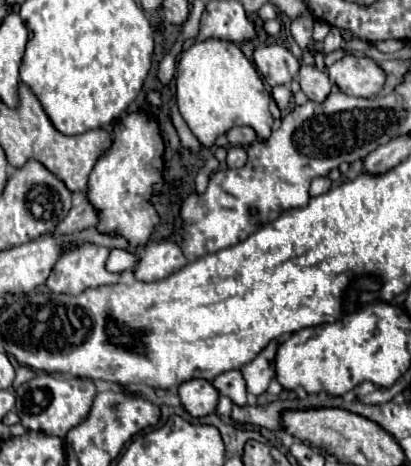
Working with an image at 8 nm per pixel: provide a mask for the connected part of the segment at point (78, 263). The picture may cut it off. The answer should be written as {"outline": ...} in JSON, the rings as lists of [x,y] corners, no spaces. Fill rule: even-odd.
{"outline":[[[78,245],[78,249],[66,249],[62,257],[54,263],[46,287],[52,293],[78,295],[86,289],[112,285],[120,275],[106,271],[108,249],[100,245]]]}

